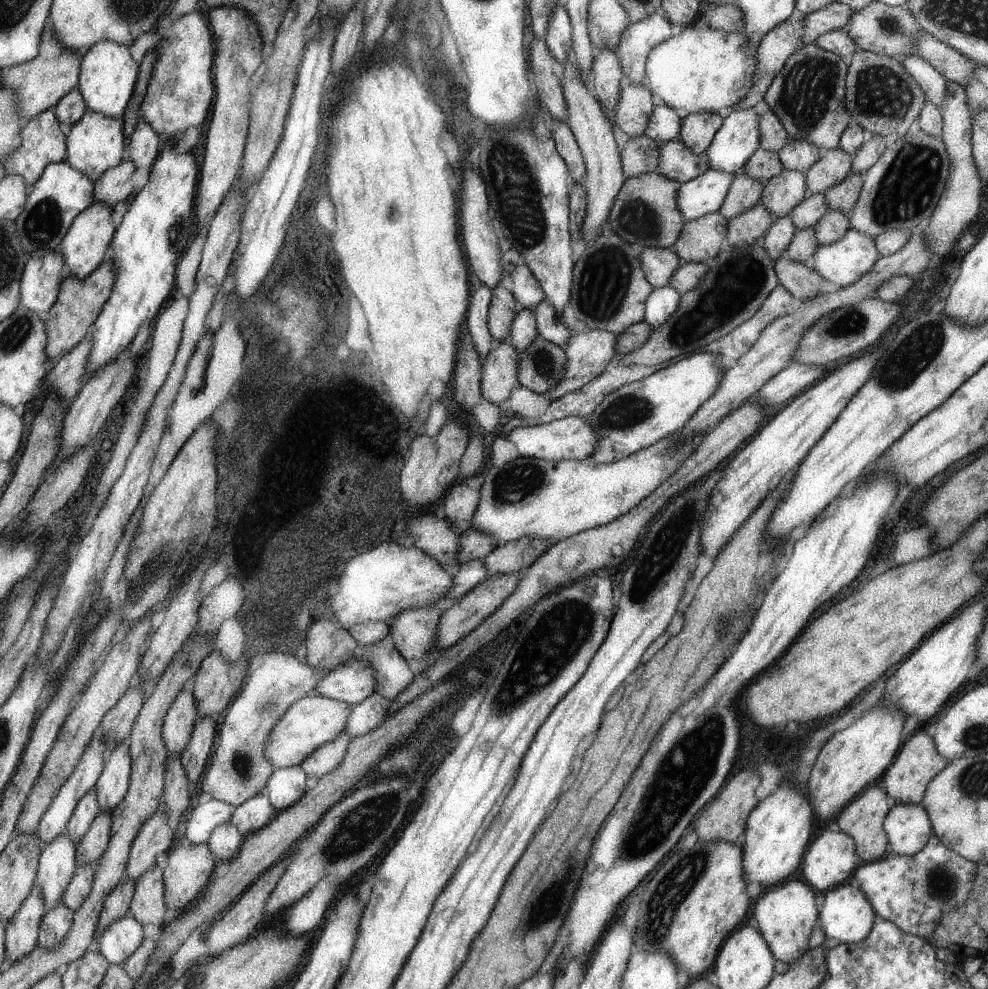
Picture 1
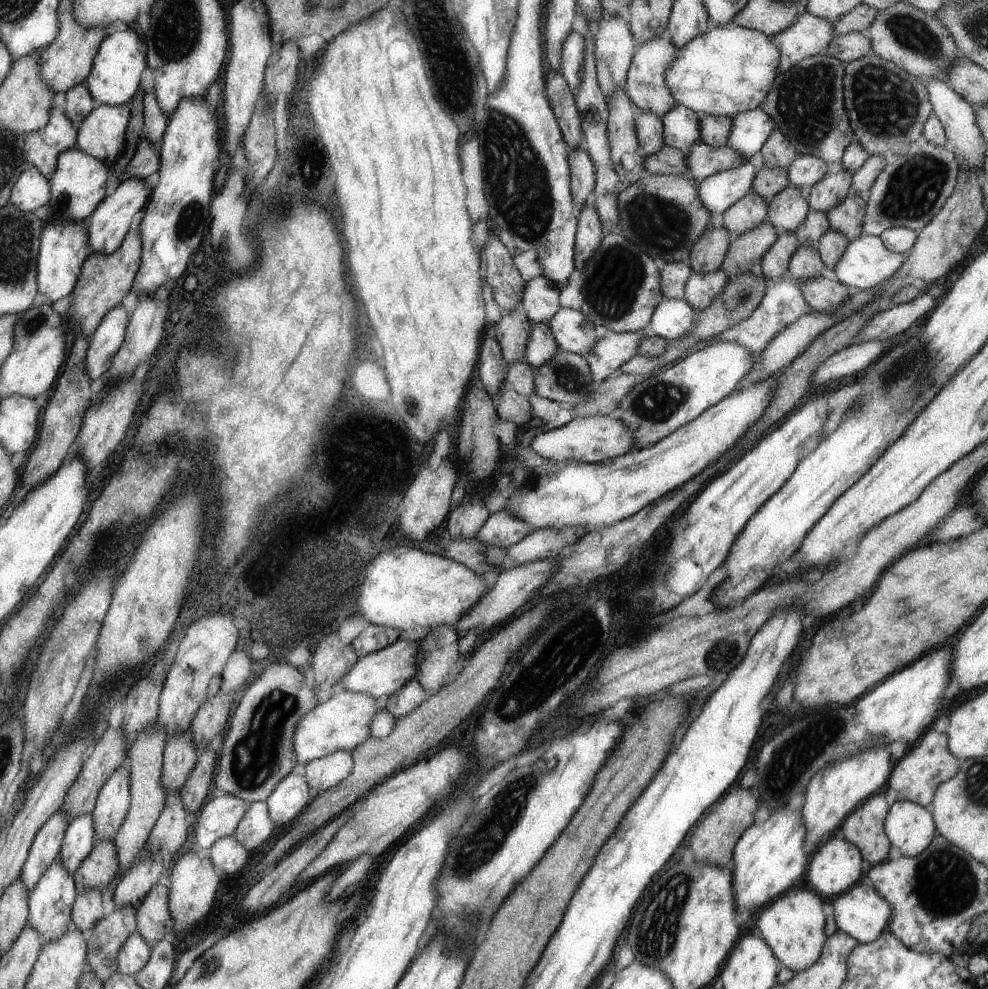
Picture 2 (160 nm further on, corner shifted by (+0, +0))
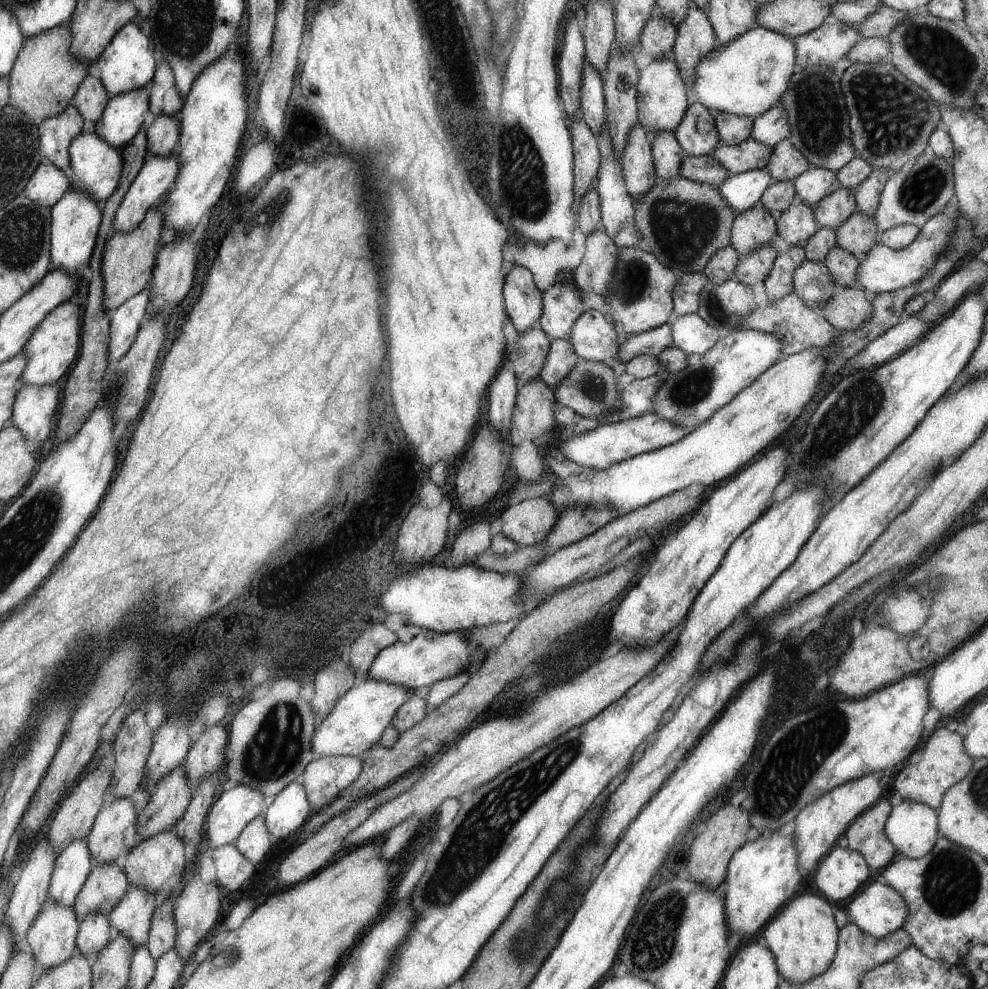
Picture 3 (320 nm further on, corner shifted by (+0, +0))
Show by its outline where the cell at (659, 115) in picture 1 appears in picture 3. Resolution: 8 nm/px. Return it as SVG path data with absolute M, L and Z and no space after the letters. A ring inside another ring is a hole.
M693 101L674 134L687 155L712 155L714 148L720 143L711 110Z

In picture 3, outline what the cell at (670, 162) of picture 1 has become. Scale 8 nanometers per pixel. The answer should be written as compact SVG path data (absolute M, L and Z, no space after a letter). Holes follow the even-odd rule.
M752 139L733 146L719 143L711 156L716 158L730 174L741 174L754 168L766 168L768 160L772 157L772 147Z

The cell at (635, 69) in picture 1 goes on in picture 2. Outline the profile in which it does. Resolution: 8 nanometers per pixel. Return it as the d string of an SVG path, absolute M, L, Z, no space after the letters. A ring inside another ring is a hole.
M654 37L644 44L639 45L635 52L635 58L632 59L630 71L627 74L627 83L625 84L626 93L630 100L638 109L646 112L652 112L656 116L663 116L675 107L677 102L671 87L667 84L667 68L677 55L677 48L674 42L662 37Z

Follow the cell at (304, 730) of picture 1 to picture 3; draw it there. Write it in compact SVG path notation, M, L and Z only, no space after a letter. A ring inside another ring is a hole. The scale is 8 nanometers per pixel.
M367 679L359 681L357 684L348 690L332 708L332 712L316 725L315 736L312 736L312 749L318 757L322 756L352 756L360 757L364 752L367 752L371 747L375 746L383 739L384 732L391 727L392 720L399 713L399 709L410 699L414 692L409 693L408 689L396 684L386 684L378 680Z

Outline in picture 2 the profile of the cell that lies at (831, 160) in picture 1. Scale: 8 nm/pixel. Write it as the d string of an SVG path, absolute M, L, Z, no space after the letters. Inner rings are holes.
M841 163L830 167L827 175L816 183L808 196L808 204L812 211L827 213L840 204L852 190L851 180L854 174L846 170Z

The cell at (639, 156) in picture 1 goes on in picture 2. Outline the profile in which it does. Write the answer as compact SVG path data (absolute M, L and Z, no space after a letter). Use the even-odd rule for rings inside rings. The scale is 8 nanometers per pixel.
M664 145L660 152L644 158L642 164L648 173L690 177L688 161L688 155L683 150Z

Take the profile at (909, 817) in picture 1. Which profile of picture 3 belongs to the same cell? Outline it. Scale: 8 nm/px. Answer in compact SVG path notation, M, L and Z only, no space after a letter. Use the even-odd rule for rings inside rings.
M903 800L892 808L886 834L904 857L923 858L939 838L938 816L926 804Z

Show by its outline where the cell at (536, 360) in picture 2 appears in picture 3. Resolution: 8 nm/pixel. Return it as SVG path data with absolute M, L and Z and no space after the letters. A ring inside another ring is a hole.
M560 338L551 340L551 351L548 352L547 360L544 360L543 372L540 372L539 378L554 389L554 386L558 386L580 360L570 341Z

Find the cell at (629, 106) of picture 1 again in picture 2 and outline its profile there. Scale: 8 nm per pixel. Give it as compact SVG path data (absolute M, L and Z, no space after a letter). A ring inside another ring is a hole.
M637 108L635 127L638 129L641 155L644 158L655 155L665 145L663 141L663 119L652 112Z

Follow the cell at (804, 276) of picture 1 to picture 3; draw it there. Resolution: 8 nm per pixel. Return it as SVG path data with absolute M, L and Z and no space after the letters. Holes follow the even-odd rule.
M835 285L832 296L819 310L834 328L850 332L854 328L862 328L862 324L870 318L872 303L866 300L862 289Z

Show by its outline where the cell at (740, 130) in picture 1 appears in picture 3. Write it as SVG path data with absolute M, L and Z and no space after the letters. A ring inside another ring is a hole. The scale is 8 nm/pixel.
M782 105L770 108L764 115L756 116L752 122L752 132L750 139L774 146L779 144L780 140L790 139L791 124L788 120L788 112L782 108Z

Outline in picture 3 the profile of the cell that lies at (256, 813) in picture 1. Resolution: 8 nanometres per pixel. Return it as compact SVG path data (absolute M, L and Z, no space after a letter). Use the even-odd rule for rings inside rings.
M260 814L255 820L248 822L248 826L236 840L235 846L244 854L244 858L252 862L252 865L260 864L270 850L268 838L270 830L267 828L266 817Z

